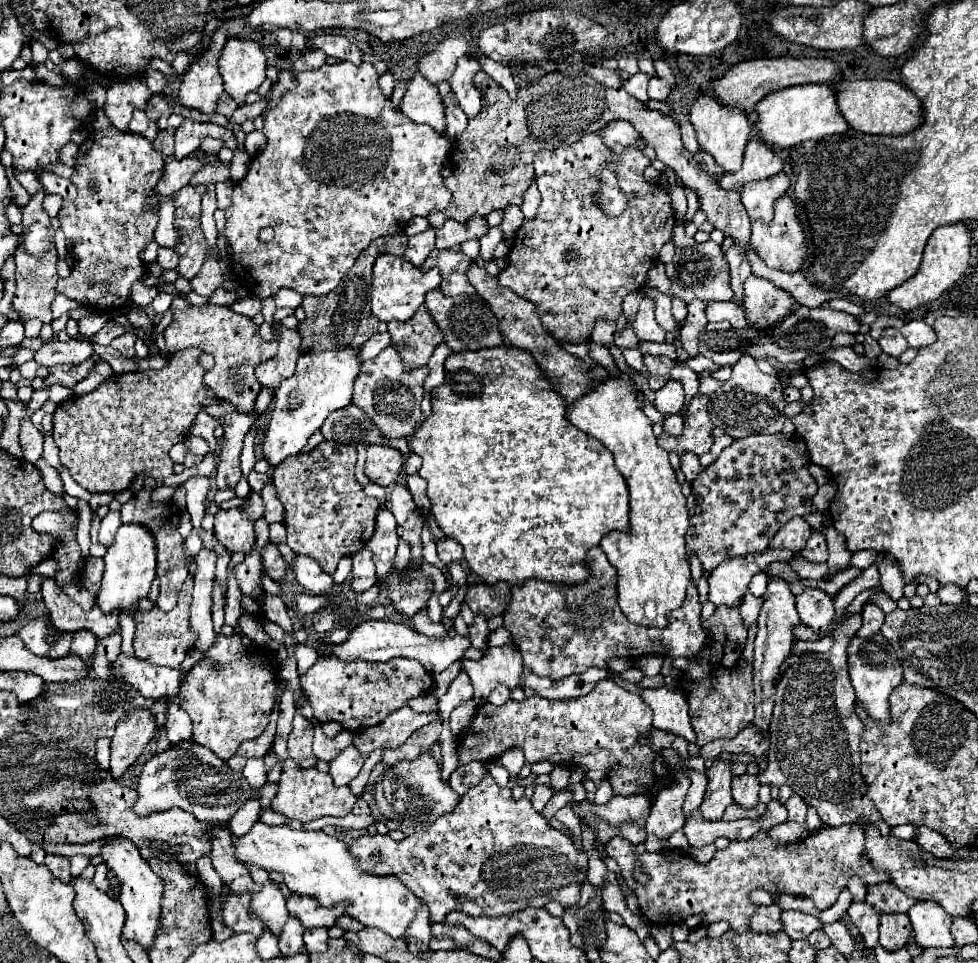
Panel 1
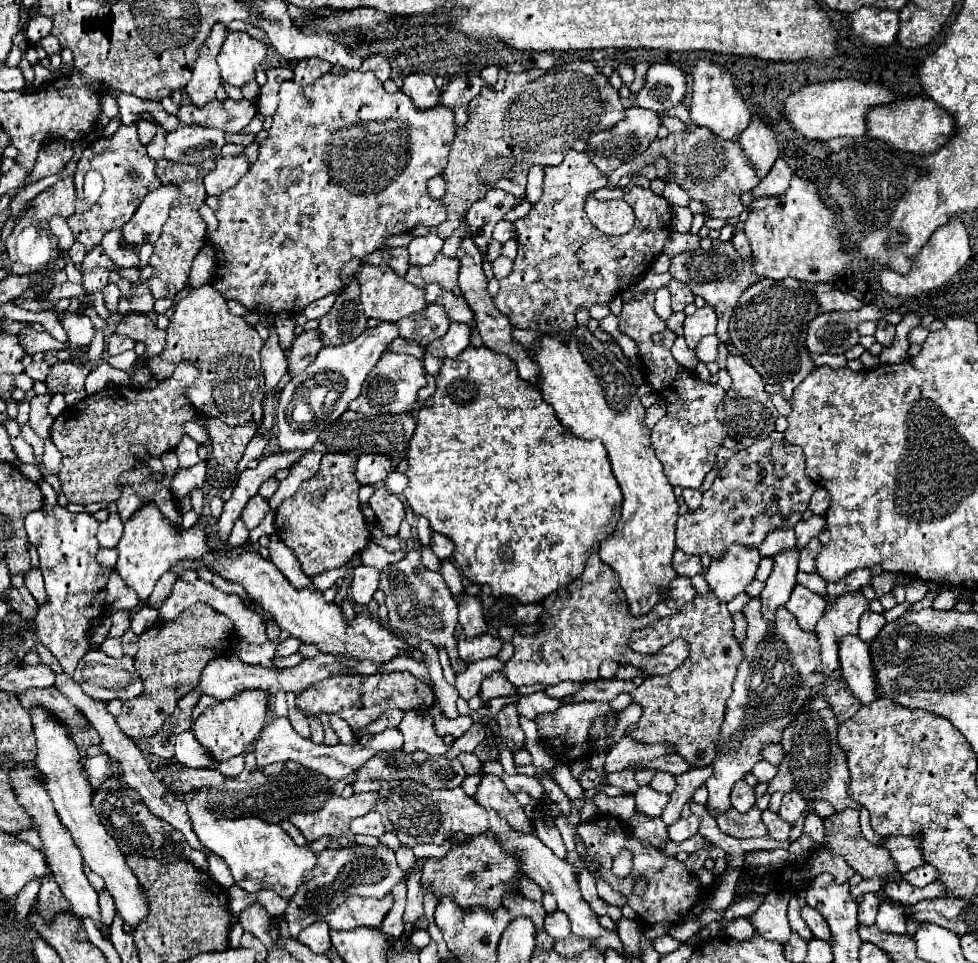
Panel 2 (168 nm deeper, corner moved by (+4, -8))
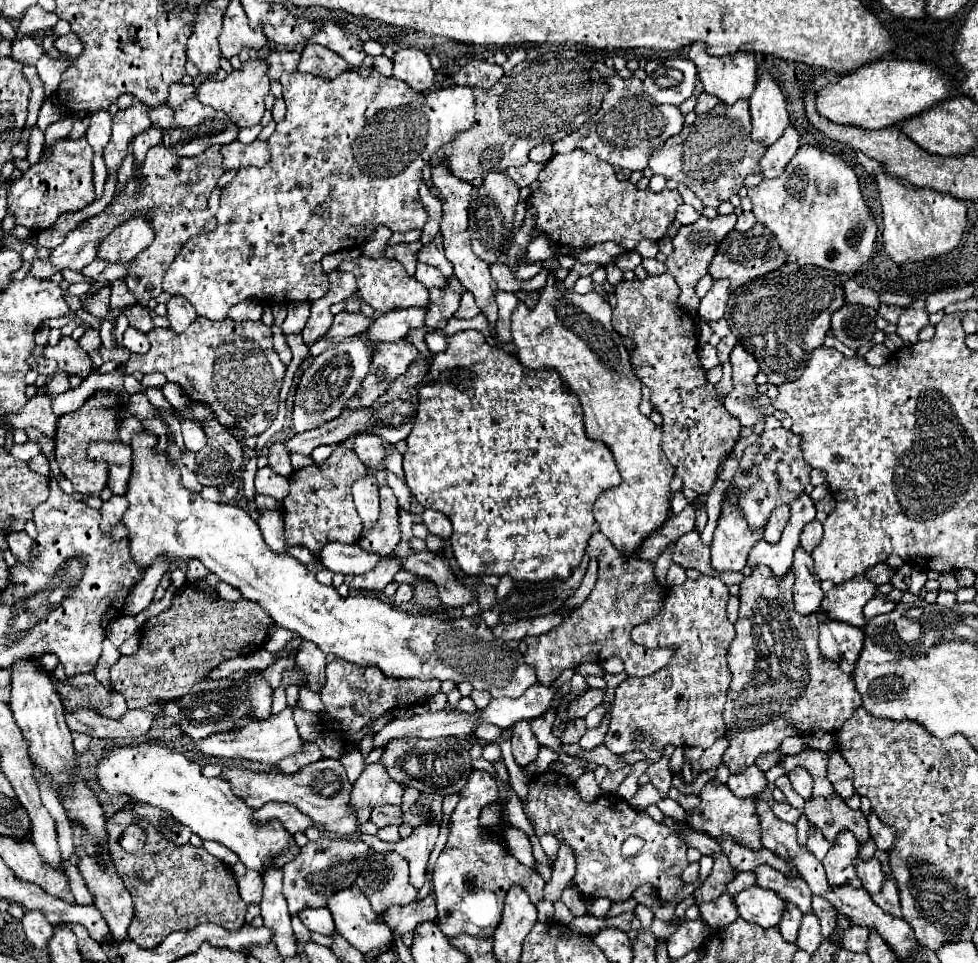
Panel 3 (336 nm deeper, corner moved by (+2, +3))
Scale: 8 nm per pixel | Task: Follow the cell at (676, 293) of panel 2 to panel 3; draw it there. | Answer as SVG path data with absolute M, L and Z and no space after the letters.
M729 213L729 215L717 215L715 219L709 219L705 215L701 215L695 223L691 225L683 225L679 229L679 233L673 237L673 255L667 257L665 265L667 265L667 271L675 277L677 285L681 287L681 295L679 295L679 307L683 307L685 311L689 313L695 313L697 305L699 305L699 297L695 293L695 285L697 281L709 271L709 265L711 265L711 259L715 257L715 251L719 249L719 243L725 239L727 233L733 231L737 223L737 215L735 213Z

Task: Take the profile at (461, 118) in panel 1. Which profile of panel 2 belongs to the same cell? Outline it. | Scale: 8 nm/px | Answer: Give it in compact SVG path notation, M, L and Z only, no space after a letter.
M457 76L443 92L443 104L455 114L455 126L463 128L469 122L469 102L481 92L485 84L479 76Z

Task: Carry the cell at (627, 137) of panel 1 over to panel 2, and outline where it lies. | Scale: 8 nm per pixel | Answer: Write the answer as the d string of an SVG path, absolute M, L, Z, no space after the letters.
M693 128L695 132L681 132L681 134L669 134L663 140L655 140L647 146L645 152L635 154L629 162L621 164L611 176L609 176L609 186L611 188L603 188L597 190L597 198L603 200L623 199L625 192L619 186L619 180L623 176L629 176L637 170L641 170L643 166L651 164L655 156L659 154L667 154L673 156L673 164L669 164L671 170L671 180L677 182L693 200L701 200L707 208L709 208L709 216L713 218L739 218L743 212L741 206L741 192L747 192L751 188L755 188L759 184L759 178L755 174L755 170L751 166L747 166L743 152L739 148L739 142L729 142L729 140L721 140L717 136L713 136L713 132L705 130L705 128Z

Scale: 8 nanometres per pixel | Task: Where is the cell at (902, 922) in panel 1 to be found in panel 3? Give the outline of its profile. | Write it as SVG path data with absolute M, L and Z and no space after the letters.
M885 879L883 887L879 893L871 895L871 899L887 913L891 913L893 917L901 917L901 905L899 905L899 891L893 879Z

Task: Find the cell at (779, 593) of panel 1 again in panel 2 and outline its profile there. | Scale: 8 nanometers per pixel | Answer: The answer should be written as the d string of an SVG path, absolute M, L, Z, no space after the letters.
M795 548L785 550L775 556L775 568L771 576L765 582L765 588L761 592L761 604L763 604L763 618L773 624L775 612L779 606L785 606L789 600L789 594L795 586L795 574L797 574L797 560L799 552Z

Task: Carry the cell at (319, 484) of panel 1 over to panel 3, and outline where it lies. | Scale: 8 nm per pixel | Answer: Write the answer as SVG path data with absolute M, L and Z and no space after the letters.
M337 445L333 449L333 455L323 465L293 471L289 477L291 491L283 499L283 521L287 543L303 545L313 555L317 555L323 545L333 541L355 543L361 537L363 523L351 497L351 485L365 475L367 467L347 445Z

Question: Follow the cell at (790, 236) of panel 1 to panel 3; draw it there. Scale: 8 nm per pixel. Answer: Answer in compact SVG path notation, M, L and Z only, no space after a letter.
M801 145L795 157L783 169L783 175L775 179L763 179L757 187L749 189L749 199L753 203L757 221L775 233L781 249L789 255L791 263L817 265L837 273L855 273L863 263L871 259L875 251L879 227L875 215L861 195L855 171L841 157L825 153L813 145Z

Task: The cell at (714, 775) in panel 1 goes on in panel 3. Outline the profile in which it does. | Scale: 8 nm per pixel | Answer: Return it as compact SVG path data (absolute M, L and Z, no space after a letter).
M755 565L751 575L745 577L741 583L739 619L735 623L735 639L727 655L733 679L727 693L725 727L731 733L731 745L723 755L723 763L729 767L731 773L741 773L745 767L753 765L757 755L779 749L785 737L803 737L809 735L809 731L813 729L837 733L853 715L853 711L861 705L861 695L855 691L853 679L847 673L839 671L839 665L825 659L819 651L817 615L799 615L795 611L791 597L795 575L791 571L785 581L787 583L779 583L771 575L769 567Z

